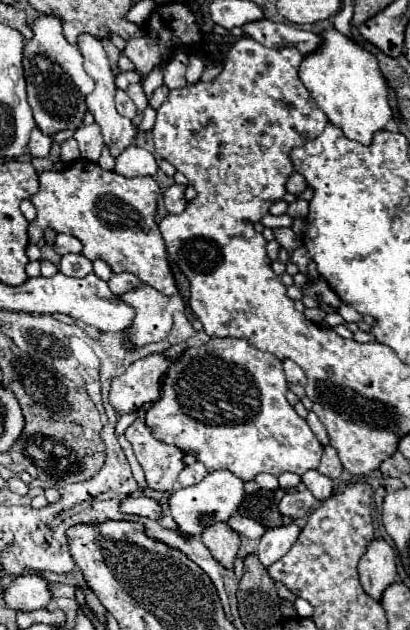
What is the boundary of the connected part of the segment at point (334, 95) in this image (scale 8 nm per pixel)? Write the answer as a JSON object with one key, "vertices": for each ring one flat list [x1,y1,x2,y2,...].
{"vertices":[[338,30,322,32,322,46,318,52,304,58,300,66,300,80,308,88,314,102,324,110,328,120,348,138,360,144,368,146,374,134,384,130,392,120,386,82,380,74,376,56,360,48,354,40,346,38]]}

